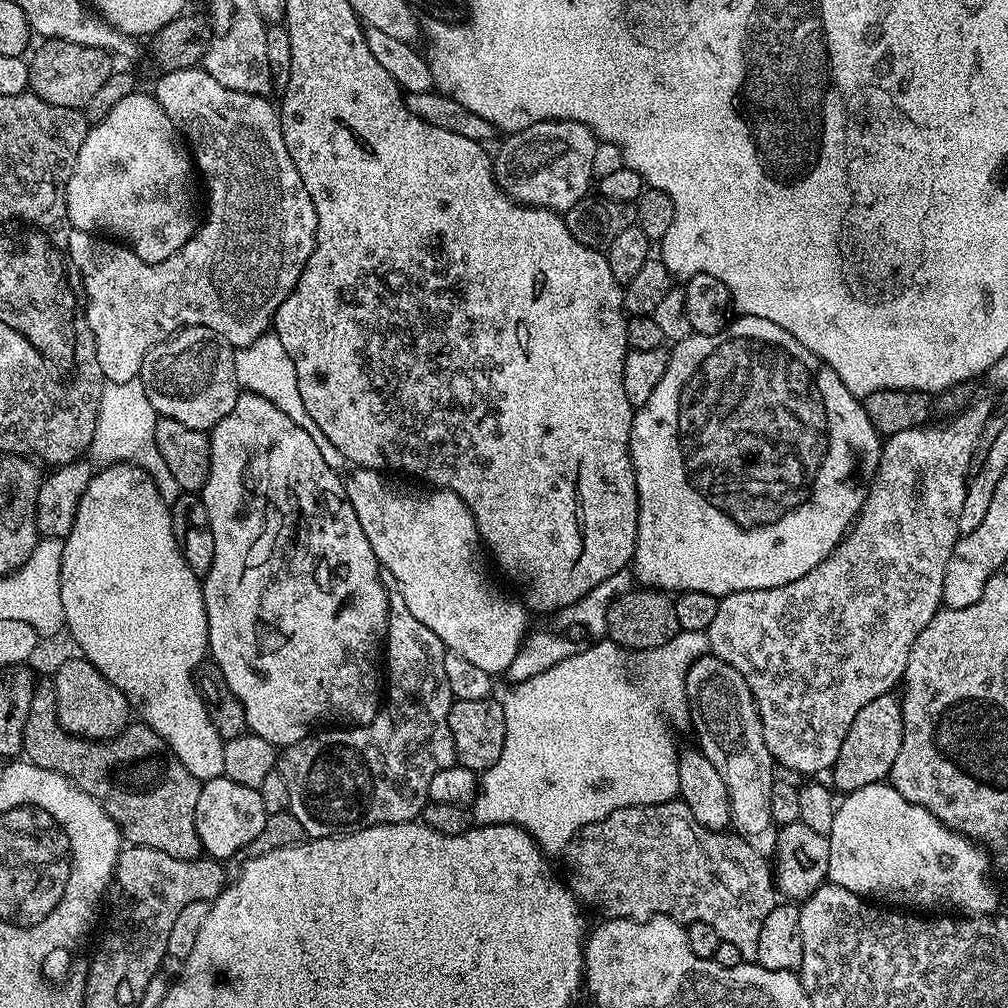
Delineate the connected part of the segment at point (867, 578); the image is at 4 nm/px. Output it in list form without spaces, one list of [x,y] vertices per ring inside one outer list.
[[[991,399],[989,401],[976,400],[965,412],[958,413],[949,424],[944,424],[941,428],[932,428],[933,426],[911,428],[887,437],[879,449],[880,465],[876,468],[872,488],[870,484],[867,489],[856,523],[852,525],[848,535],[840,541],[840,545],[825,560],[818,562],[818,566],[814,566],[814,570],[810,570],[810,574],[802,574],[802,578],[798,578],[794,582],[786,582],[786,586],[766,590],[742,590],[719,597],[718,615],[714,617],[714,622],[710,622],[707,630],[711,655],[734,666],[734,670],[738,670],[738,674],[742,674],[742,678],[746,678],[746,686],[750,686],[750,690],[754,694],[754,702],[758,706],[766,746],[770,750],[773,761],[779,767],[781,764],[782,767],[789,768],[792,772],[827,773],[831,769],[832,763],[838,758],[838,750],[842,750],[842,741],[846,739],[846,734],[850,734],[850,726],[854,726],[854,717],[858,714],[858,710],[862,710],[862,706],[866,706],[869,702],[874,702],[874,698],[892,692],[895,684],[897,687],[903,681],[910,650],[914,646],[918,634],[922,634],[922,630],[926,630],[930,618],[934,618],[934,614],[939,612],[942,607],[942,582],[946,574],[946,562],[950,562],[950,554],[962,535],[960,530],[962,502],[966,502],[968,481],[974,468],[972,456],[977,455],[976,447],[982,438],[982,430],[986,430],[986,420],[990,418],[993,407]]]

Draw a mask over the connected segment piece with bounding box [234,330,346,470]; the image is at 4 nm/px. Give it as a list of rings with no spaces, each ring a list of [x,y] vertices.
[[[275,331],[265,332],[250,346],[235,349],[235,354],[234,374],[237,385],[245,392],[253,392],[274,402],[274,406],[278,406],[278,410],[282,410],[282,414],[286,414],[286,418],[290,418],[290,422],[302,426],[302,430],[306,430],[306,434],[310,434],[310,438],[314,438],[319,452],[322,453],[322,458],[326,458],[326,466],[337,470],[343,469],[346,461],[342,450],[338,450],[338,446],[331,444],[330,438],[326,438],[326,434],[322,434],[322,430],[318,430],[318,422],[314,422],[314,418],[310,418],[306,406],[302,406],[302,394],[298,390],[298,374],[294,370],[294,362],[290,362],[290,354],[286,354],[286,346],[282,346]]]

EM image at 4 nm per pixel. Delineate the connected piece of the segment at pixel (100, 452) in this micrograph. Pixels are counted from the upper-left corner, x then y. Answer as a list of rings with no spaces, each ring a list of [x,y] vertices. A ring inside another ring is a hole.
[[[129,382],[105,383],[98,410],[96,437],[92,440],[90,449],[91,459],[100,466],[133,464],[135,468],[141,468],[156,483],[162,498],[171,506],[182,493],[178,482],[174,482],[174,474],[170,474],[166,462],[162,459],[162,454],[158,454],[154,438],[158,417],[152,408],[128,408],[128,385]]]

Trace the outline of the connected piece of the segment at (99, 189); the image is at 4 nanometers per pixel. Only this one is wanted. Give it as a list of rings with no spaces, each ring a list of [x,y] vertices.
[[[143,90],[131,92],[126,98],[122,98],[122,102],[118,102],[118,106],[114,106],[114,110],[110,110],[110,114],[105,120],[89,127],[86,142],[82,142],[82,150],[78,150],[78,162],[74,166],[74,174],[70,174],[70,182],[66,190],[68,223],[77,232],[97,232],[117,242],[123,242],[131,248],[134,254],[138,254],[138,258],[142,258],[142,262],[147,264],[162,262],[175,254],[179,248],[186,246],[186,242],[198,227],[197,217],[196,220],[192,217],[192,208],[188,205],[188,175],[191,172],[194,172],[194,164],[190,159],[189,149],[185,147],[181,137],[174,131],[172,119],[166,114],[166,110],[162,110],[162,106],[158,106],[155,95],[148,93],[147,96]]]

